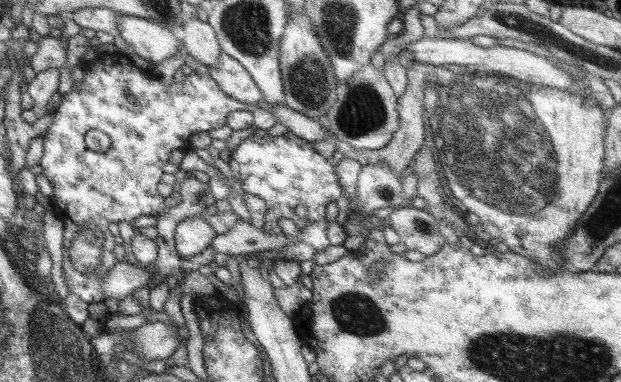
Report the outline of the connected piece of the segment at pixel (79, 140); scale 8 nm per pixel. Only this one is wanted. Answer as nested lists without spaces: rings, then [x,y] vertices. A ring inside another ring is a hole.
[[[101,55],[101,61],[97,61],[85,69],[81,83],[73,83],[71,91],[61,97],[59,107],[51,115],[51,123],[43,135],[43,157],[37,163],[43,169],[43,175],[53,185],[51,199],[53,199],[55,207],[51,211],[63,223],[61,273],[65,279],[65,287],[71,295],[75,295],[79,301],[85,301],[87,305],[101,303],[105,299],[105,295],[103,295],[105,279],[103,277],[115,265],[115,257],[111,253],[113,245],[115,245],[115,237],[107,231],[107,225],[121,223],[121,221],[131,223],[137,217],[155,217],[157,219],[165,211],[165,197],[161,197],[157,193],[157,183],[159,183],[159,177],[163,175],[161,167],[169,161],[171,151],[175,151],[175,149],[183,151],[185,143],[189,143],[189,137],[193,133],[207,133],[211,129],[223,127],[227,121],[227,115],[231,111],[251,111],[251,107],[241,105],[239,101],[227,97],[217,87],[217,83],[207,75],[191,73],[181,83],[171,81],[171,85],[163,85],[157,79],[157,75],[153,75],[153,71],[147,71],[147,69],[141,71],[139,67],[135,67],[135,63],[131,63],[129,57],[123,57],[123,55]],[[127,95],[131,95],[135,99],[135,103],[127,103]],[[91,129],[99,129],[109,137],[111,145],[109,145],[107,153],[95,153],[95,151],[85,149],[83,137]],[[85,221],[91,221],[93,225],[97,225],[97,229],[103,233],[103,239],[105,239],[103,241],[105,255],[101,257],[101,265],[89,277],[77,273],[69,259],[71,241],[79,233],[79,225],[83,225]]]

